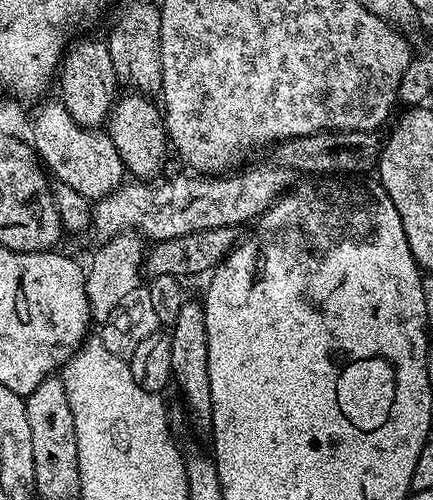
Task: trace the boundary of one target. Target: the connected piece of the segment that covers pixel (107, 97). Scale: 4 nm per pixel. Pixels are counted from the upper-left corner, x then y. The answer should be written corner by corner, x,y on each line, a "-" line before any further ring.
103,39
80,40
71,45
64,53
64,59
58,69
60,95
58,100
64,104
74,122
80,127
100,130
109,123
113,105
118,100
118,81
114,72
110,50

